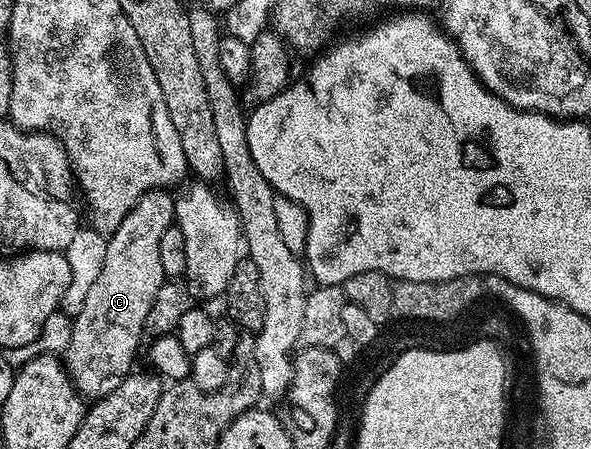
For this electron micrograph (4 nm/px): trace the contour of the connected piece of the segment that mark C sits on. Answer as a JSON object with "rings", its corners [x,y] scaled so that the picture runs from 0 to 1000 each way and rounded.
{"rings":[[[284,419],[245,428],[208,494],[181,526],[181,575],[174,601],[130,702],[122,706],[117,768],[107,808],[139,884],[162,895],[195,869],[227,826],[225,800],[245,748],[249,699],[262,675],[269,637],[281,628],[276,584],[269,575],[269,539],[276,519],[296,494],[296,437]]]}

